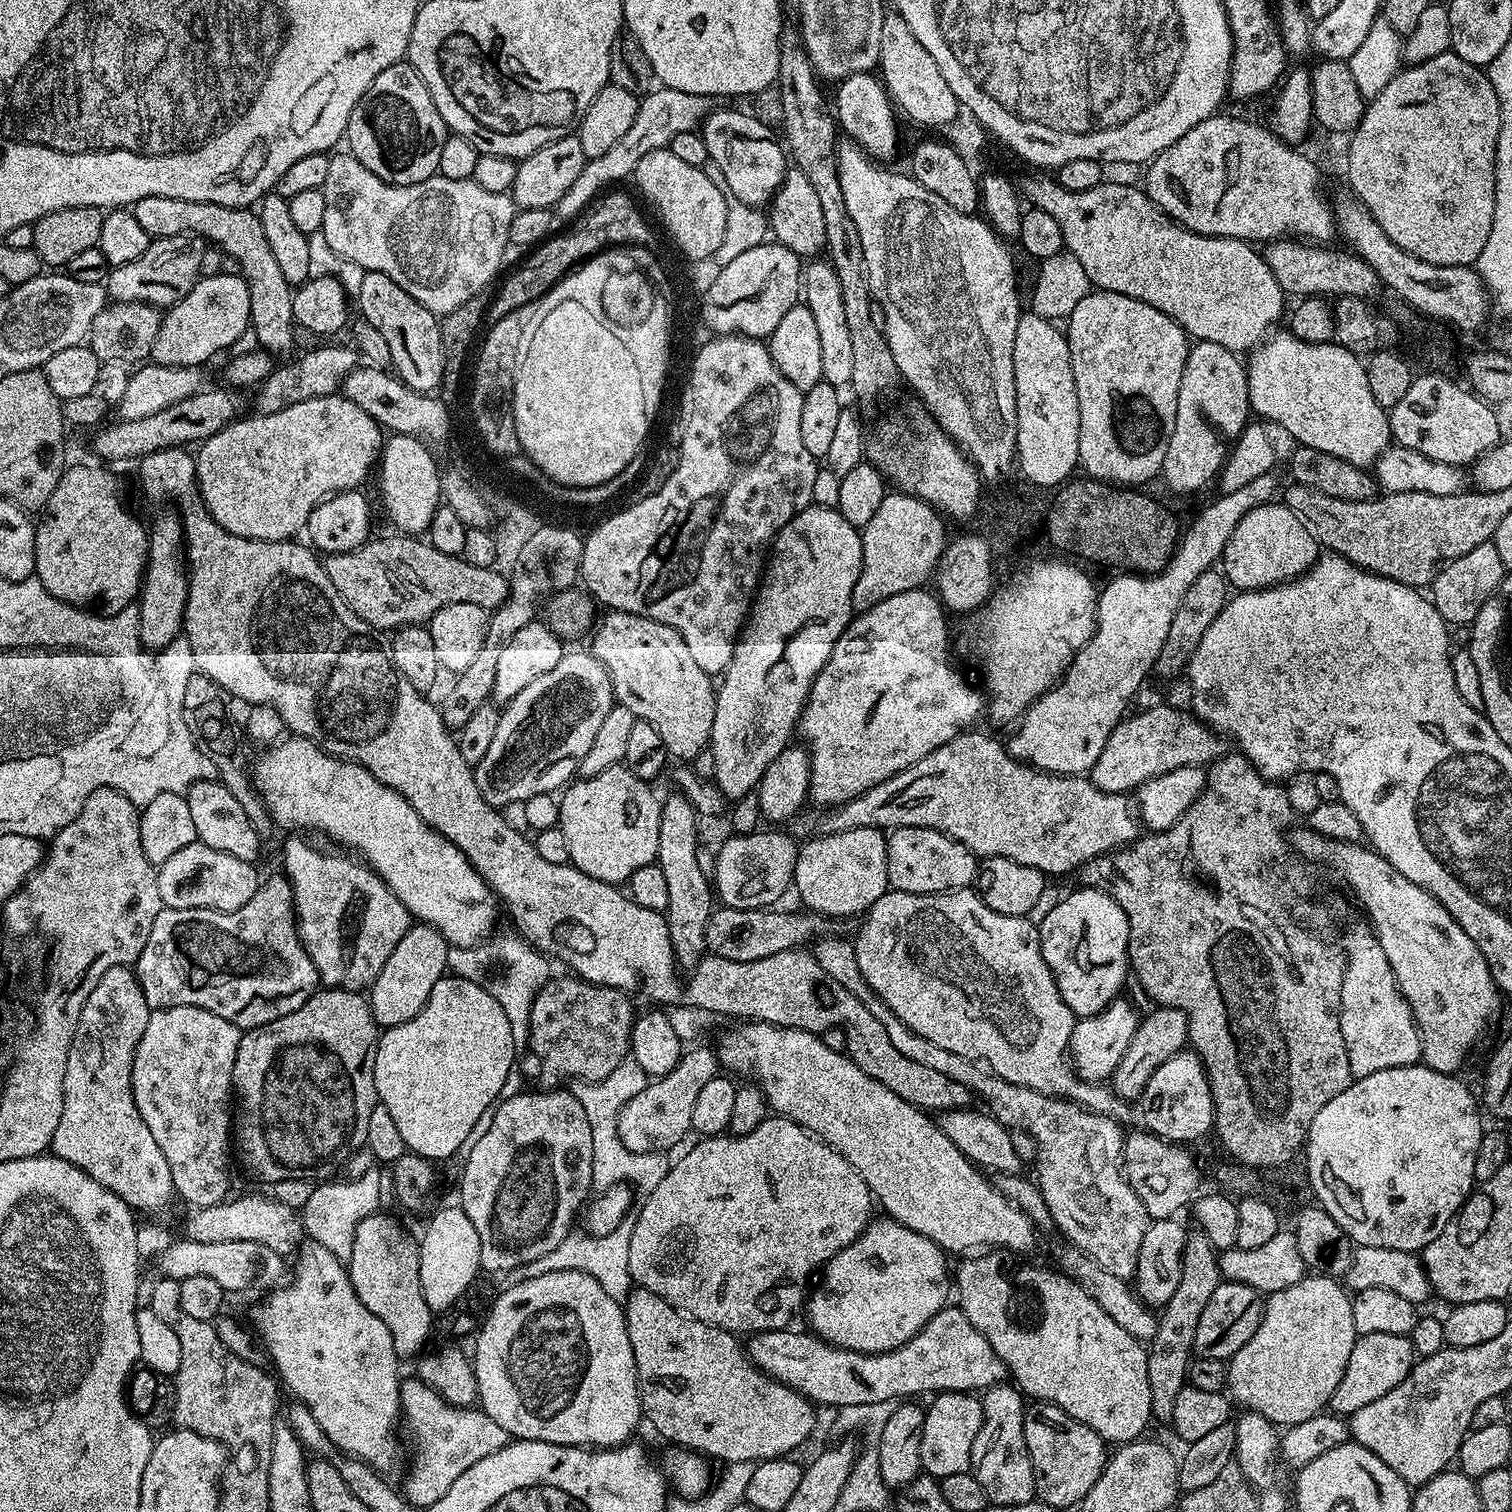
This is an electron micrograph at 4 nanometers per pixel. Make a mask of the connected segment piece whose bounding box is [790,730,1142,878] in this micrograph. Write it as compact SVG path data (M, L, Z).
M961 731L959 736L946 742L946 746L930 750L930 754L926 754L926 758L918 758L914 766L894 774L894 778L886 782L878 782L878 786L855 796L850 802L827 810L801 811L790 821L791 835L811 838L855 828L929 828L958 841L977 858L1010 858L1014 862L1022 862L1022 866L1034 866L1034 870L1043 872L1048 878L1064 876L1072 871L1075 873L1094 858L1122 849L1141 835L1142 828L1133 801L1125 793L1106 794L1084 776L1053 776L1031 764L1021 764L1009 755L1001 741L999 744L994 737L976 731Z

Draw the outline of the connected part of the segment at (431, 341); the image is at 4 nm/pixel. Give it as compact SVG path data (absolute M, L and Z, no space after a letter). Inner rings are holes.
M381 272L364 273L362 287L354 298L354 304L360 307L362 319L370 322L370 326L374 326L374 330L386 338L391 367L403 384L415 392L435 393L444 377L444 351L437 313L426 310L426 306L410 298L410 294L406 294L406 290L402 290L394 278L386 278L386 274Z

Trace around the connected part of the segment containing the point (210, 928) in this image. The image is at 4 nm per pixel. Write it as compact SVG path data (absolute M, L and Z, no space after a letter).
M283 874L272 876L269 880L267 877L254 894L254 898L250 898L250 902L246 902L246 906L233 912L219 912L213 908L161 908L158 918L154 918L154 927L150 930L150 938L146 938L146 946L142 946L142 954L136 960L134 971L142 988L142 994L146 994L149 1009L173 1008L175 1004L198 1006L202 1010L210 1010L210 1014L218 1014L218 1018L226 1018L241 1030L269 1024L298 1010L298 1006L306 1003L320 984L318 970L314 966L310 954L305 950L304 943L300 940L300 930L296 922L296 903L292 900L292 884Z

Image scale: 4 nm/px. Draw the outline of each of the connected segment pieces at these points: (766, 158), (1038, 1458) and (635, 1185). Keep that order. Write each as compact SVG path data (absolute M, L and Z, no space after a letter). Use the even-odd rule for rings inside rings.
M713 110L702 124L702 135L708 159L716 161L722 170L730 195L752 208L763 209L771 205L786 171L785 149L779 139L776 141L772 137L771 130L756 116Z
M1032 1402L1024 1410L1024 1437L1026 1450L1030 1454L1030 1462L1034 1466L1034 1486L1039 1503L1049 1504L1054 1510L1060 1508L1075 1509L1082 1498L1098 1482L1106 1463L1106 1442L1097 1432L1090 1430L1082 1422L1070 1418L1066 1410L1047 1402Z
M631 1058L624 1059L606 1078L596 1084L586 1080L573 1079L570 1091L582 1102L582 1111L586 1113L586 1122L590 1122L590 1138L594 1142L594 1158L592 1159L592 1187L603 1190L615 1184L631 1186L637 1193L647 1194L666 1178L670 1167L669 1157L662 1152L631 1152L622 1146L622 1138L618 1138L618 1114L622 1106L630 1102L650 1082L642 1066Z

